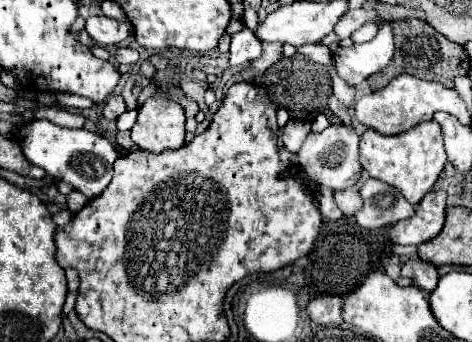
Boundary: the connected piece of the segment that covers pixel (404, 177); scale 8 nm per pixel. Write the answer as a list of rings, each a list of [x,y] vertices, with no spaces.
[[[431,120],[395,136],[381,136],[377,130],[367,128],[361,136],[359,162],[371,178],[393,184],[411,204],[419,204],[421,198],[433,188],[439,174],[443,172],[443,166],[447,164],[441,126]]]

